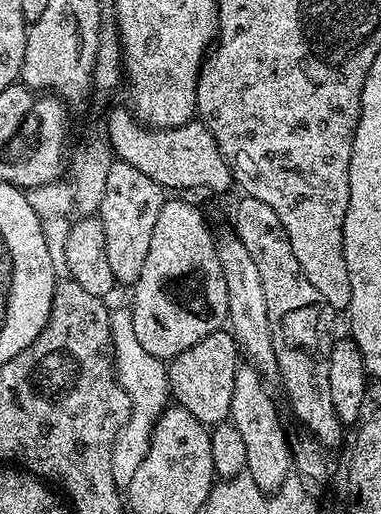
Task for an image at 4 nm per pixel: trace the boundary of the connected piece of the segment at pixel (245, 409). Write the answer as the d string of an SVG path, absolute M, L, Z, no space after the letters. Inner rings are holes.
M250 363L240 364L233 387L230 422L241 431L247 456L246 472L264 491L277 491L293 473L291 441L283 430L283 421L275 410L275 401L267 394L268 386Z

